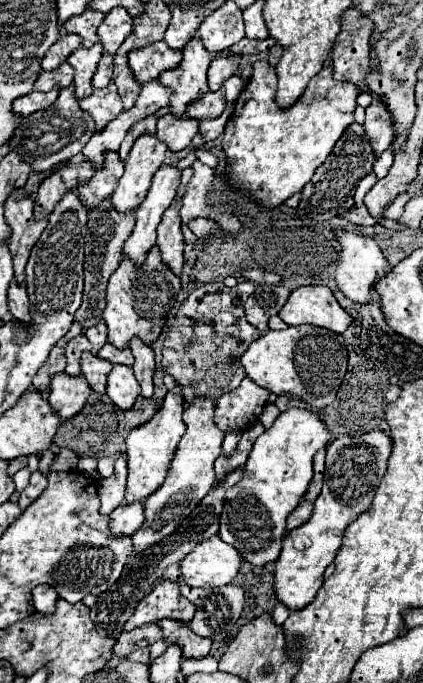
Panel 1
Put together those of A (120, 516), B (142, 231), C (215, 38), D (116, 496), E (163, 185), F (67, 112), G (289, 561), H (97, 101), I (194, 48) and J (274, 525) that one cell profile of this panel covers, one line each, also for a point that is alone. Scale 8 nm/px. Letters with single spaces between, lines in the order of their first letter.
A
B E
C
D
F
G
H
I
J

